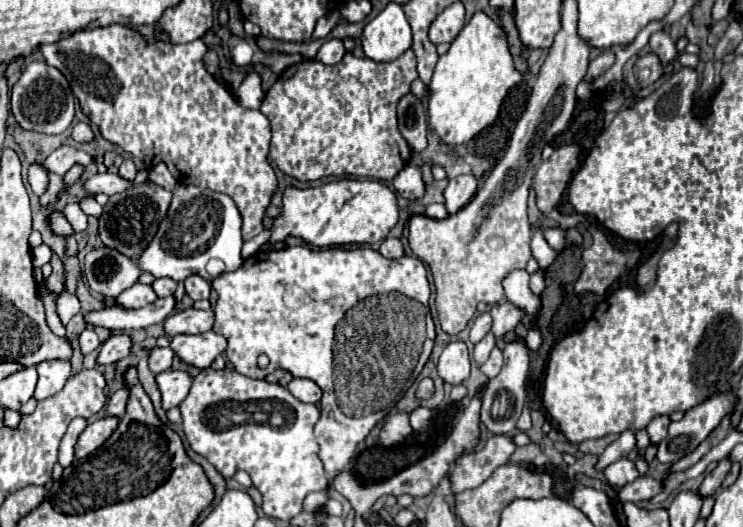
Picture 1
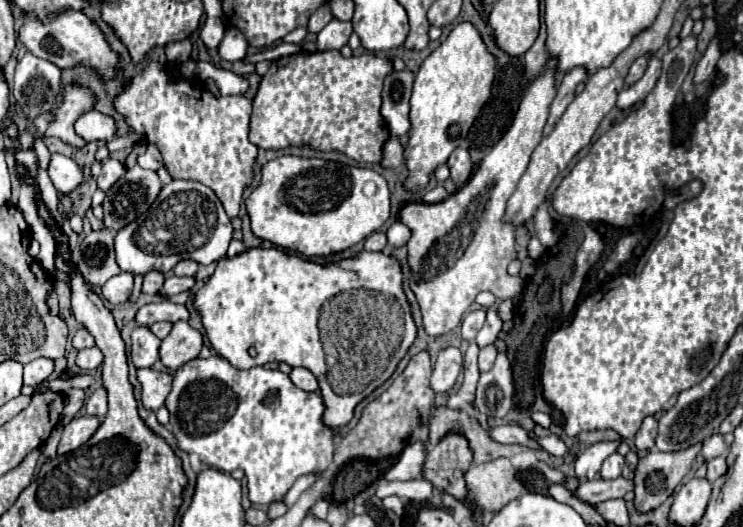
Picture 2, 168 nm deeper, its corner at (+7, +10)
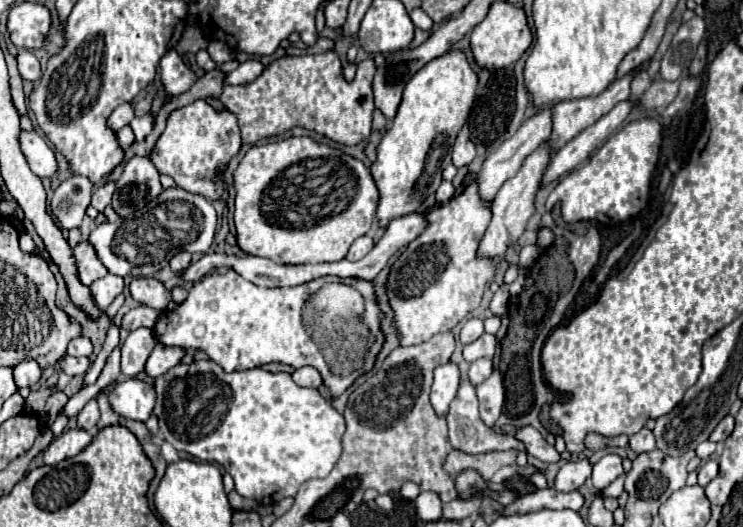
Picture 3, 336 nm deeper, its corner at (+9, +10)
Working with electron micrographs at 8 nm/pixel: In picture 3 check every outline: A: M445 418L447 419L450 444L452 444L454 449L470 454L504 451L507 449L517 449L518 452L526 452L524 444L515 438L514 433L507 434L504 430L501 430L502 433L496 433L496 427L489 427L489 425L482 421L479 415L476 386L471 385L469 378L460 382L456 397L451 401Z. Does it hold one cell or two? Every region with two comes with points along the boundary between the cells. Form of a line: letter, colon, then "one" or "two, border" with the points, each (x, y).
A: one

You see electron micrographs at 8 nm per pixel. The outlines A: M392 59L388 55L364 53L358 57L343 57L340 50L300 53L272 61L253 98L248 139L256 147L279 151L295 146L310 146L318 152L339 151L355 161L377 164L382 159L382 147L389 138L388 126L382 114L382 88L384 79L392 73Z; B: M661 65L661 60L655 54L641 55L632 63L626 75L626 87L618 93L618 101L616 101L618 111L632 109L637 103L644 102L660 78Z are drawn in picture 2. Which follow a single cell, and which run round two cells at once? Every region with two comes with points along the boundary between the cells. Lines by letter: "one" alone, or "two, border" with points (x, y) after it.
A: one
B: two, border (649, 56), (643, 75), (633, 84), (626, 87)

